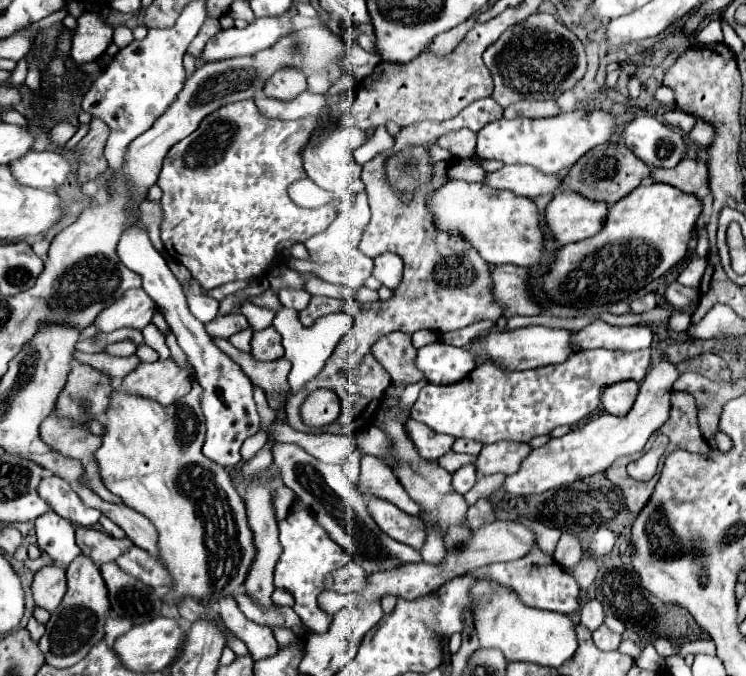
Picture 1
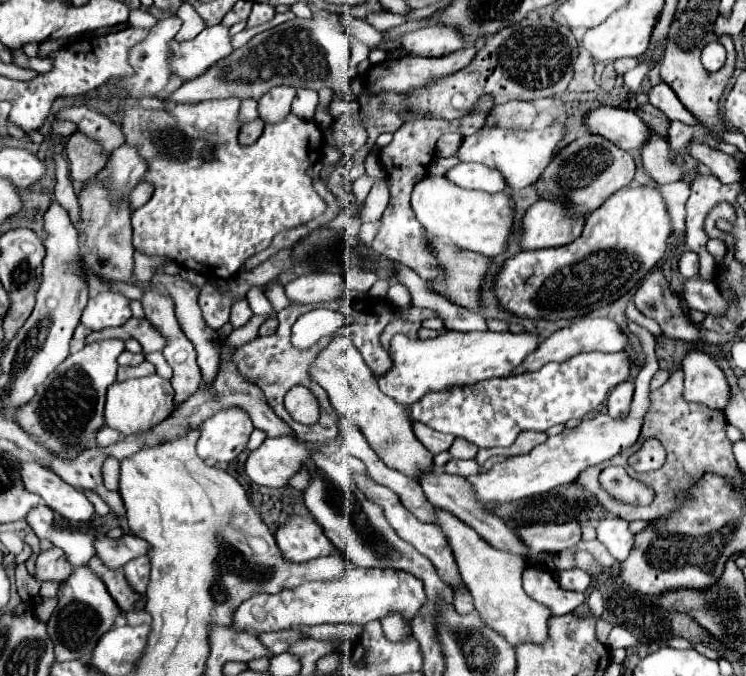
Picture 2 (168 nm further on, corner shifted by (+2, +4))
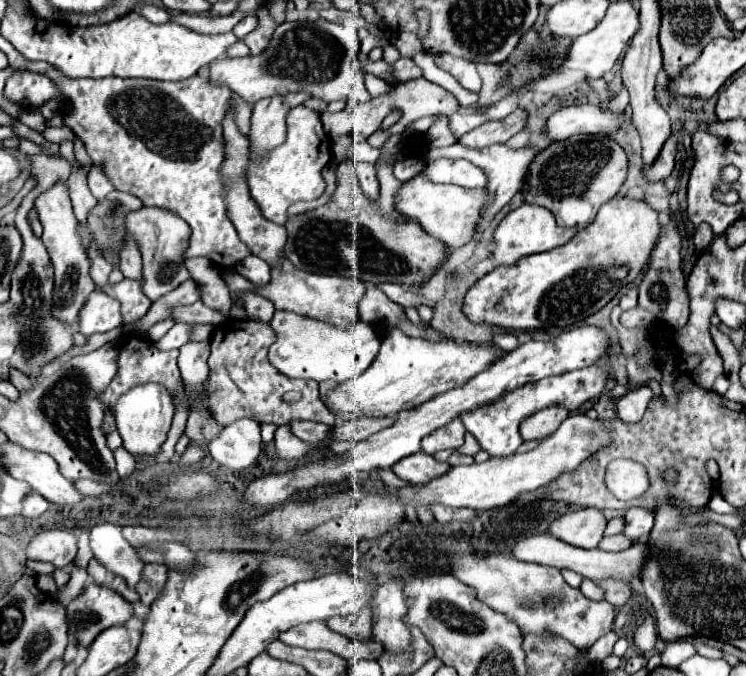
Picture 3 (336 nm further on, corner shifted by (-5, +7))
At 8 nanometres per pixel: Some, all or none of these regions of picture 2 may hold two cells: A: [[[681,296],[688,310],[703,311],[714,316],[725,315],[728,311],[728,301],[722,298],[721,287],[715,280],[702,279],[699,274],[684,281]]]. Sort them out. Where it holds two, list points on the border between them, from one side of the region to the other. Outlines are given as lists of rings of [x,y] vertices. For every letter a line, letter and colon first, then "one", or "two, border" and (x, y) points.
A: one

